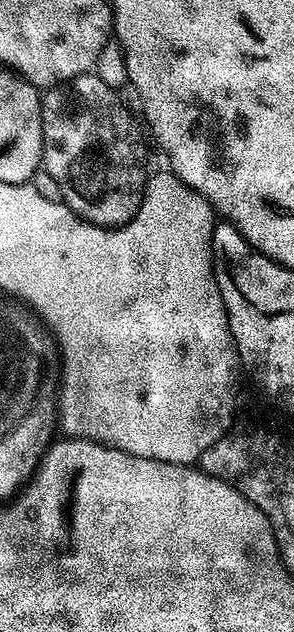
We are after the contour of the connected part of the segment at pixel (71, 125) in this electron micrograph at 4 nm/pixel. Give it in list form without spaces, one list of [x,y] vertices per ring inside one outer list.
[[[88,71],[74,80],[47,88],[41,93],[42,98],[42,163],[41,167],[60,186],[62,203],[67,204],[89,224],[99,224],[102,228],[114,228],[126,224],[140,210],[142,193],[146,191],[146,138],[147,133],[139,117],[129,112],[122,105],[119,93]]]

